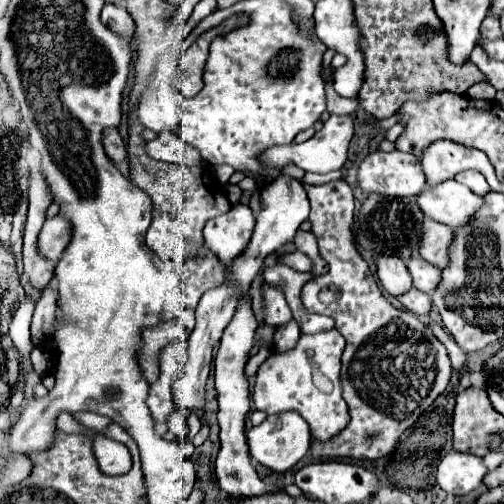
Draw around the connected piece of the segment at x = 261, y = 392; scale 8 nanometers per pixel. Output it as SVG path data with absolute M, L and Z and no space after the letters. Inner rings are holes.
M332 328L316 334L302 334L294 348L286 352L272 352L258 366L256 384L252 392L254 406L266 414L298 412L308 422L310 438L314 438L314 442L332 440L350 422L340 382L342 350L344 350L344 338L340 332Z

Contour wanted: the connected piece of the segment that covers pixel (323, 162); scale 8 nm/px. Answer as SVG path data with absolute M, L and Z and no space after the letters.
M330 114L324 126L308 142L276 146L276 150L268 150L268 154L264 154L264 162L272 162L272 166L276 168L282 168L284 164L294 162L302 170L318 172L318 174L340 170L348 158L348 146L350 146L350 136L352 136L350 132L354 132L354 118L350 114Z

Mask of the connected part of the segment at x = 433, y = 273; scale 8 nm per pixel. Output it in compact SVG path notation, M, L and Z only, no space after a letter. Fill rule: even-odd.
M410 256L408 258L408 272L414 280L414 286L422 292L434 292L434 288L438 286L440 282L440 270L434 268L432 264L424 262L422 258L418 256Z

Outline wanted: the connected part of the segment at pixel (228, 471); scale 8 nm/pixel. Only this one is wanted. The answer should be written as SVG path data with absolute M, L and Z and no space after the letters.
M242 304L238 312L234 314L232 322L222 334L220 340L220 350L214 360L214 378L216 378L216 390L218 390L218 426L220 426L220 452L214 462L214 474L218 480L218 486L228 492L230 498L250 498L250 496L260 496L264 492L276 492L278 486L264 484L250 458L248 458L248 446L244 442L244 426L246 426L246 416L250 412L250 392L248 392L248 382L244 378L244 364L248 360L248 350L252 348L254 340L254 330L256 330L256 318L252 314L252 308L248 304Z

